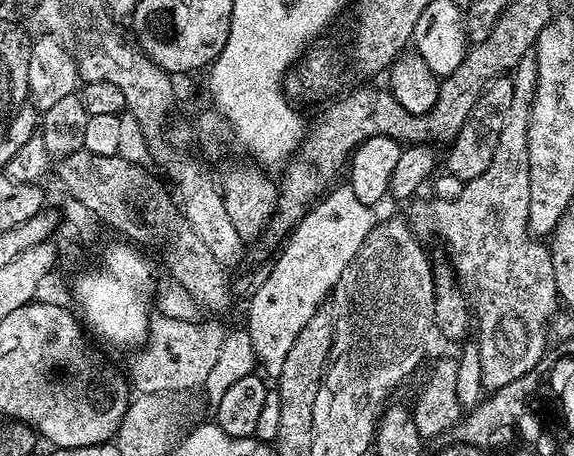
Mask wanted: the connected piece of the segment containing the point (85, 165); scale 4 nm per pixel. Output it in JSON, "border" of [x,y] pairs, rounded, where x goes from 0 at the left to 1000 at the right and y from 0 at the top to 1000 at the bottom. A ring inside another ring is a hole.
{"border":[[[148,329],[127,333],[99,353],[98,377],[101,368],[101,386],[108,393],[110,408],[117,412],[115,421],[120,432],[153,452],[155,461],[166,465],[179,493],[193,491],[195,498],[220,515],[214,520],[233,531],[249,526],[258,535],[265,526],[289,526],[289,544],[296,550],[289,561],[289,579],[296,586],[294,612],[310,621],[321,636],[328,636],[328,645],[341,660],[354,686],[383,689],[376,684],[397,682],[401,675],[402,599],[389,588],[383,575],[376,575],[376,566],[369,566],[369,548],[362,548],[362,539],[355,539],[355,529],[348,524],[345,507],[324,485],[298,414],[287,401],[282,406],[258,371],[246,368],[244,362],[232,360],[230,353],[218,351],[216,344],[218,340],[213,338],[202,342],[160,338]]]}

